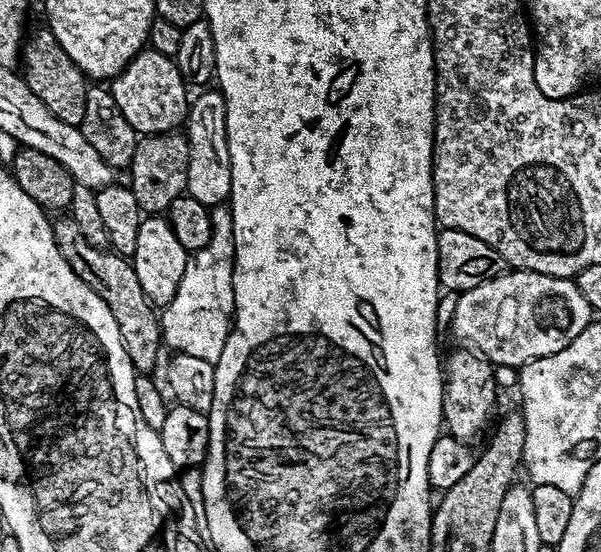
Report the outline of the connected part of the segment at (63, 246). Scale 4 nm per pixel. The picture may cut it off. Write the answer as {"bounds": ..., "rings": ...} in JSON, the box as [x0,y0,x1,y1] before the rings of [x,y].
{"bounds":[51,214,163,374],"rings":[[[65,214],[57,219],[51,225],[59,254],[63,254],[63,258],[67,258],[67,266],[71,266],[71,270],[75,270],[75,274],[79,274],[79,278],[83,278],[83,282],[87,282],[87,286],[107,302],[107,310],[111,310],[115,323],[119,325],[119,338],[123,338],[127,358],[131,358],[134,369],[141,374],[152,373],[163,353],[161,317],[147,294],[143,294],[143,286],[139,286],[139,277],[135,275],[132,263],[112,250],[91,246],[91,242],[83,238],[79,226],[75,226],[72,216]]]}

